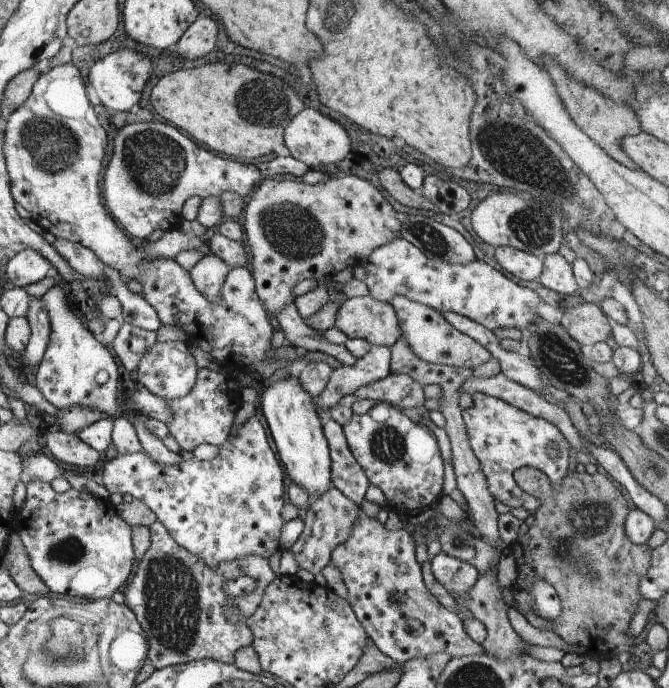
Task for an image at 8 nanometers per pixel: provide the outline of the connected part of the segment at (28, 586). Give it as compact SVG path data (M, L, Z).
M12 533L8 546L6 546L6 554L3 555L3 563L8 565L8 572L12 580L18 585L23 593L40 594L42 596L50 594L47 583L36 574L34 567L31 565L31 557L27 553L19 533Z

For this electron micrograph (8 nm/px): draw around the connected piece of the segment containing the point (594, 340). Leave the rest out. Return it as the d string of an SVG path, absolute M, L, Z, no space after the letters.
M597 303L579 304L562 313L561 325L582 348L591 348L610 338L610 322Z

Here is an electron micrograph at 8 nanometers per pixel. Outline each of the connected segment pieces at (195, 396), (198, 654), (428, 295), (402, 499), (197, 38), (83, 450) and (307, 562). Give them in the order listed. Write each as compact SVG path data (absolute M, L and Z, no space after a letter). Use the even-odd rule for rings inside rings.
M223 367L220 372L206 368L199 369L195 388L182 398L166 402L172 410L172 422L168 420L166 426L168 426L169 434L178 442L180 451L190 450L193 452L194 449L204 443L220 447L233 437L232 430L236 430L236 418L240 418L240 410L244 410L244 386L240 386L240 379L237 375L237 371L232 367Z
M160 521L154 522L150 529L150 548L137 563L136 574L123 593L125 604L135 611L138 622L146 631L150 643L148 661L155 669L174 666L200 659L217 660L233 664L235 653L252 645L255 636L247 624L232 624L226 618L224 606L240 610L245 617L252 616L264 596L264 589L277 576L266 558L246 556L232 562L220 562L218 570L204 564L198 556L172 538L170 531ZM249 575L256 580L256 590L238 598L228 598L222 584L228 579Z
M400 237L394 238L394 240L384 244L384 246L379 246L371 254L371 257L364 261L363 266L366 274L368 274L365 284L368 286L371 297L380 300L380 302L390 303L393 297L404 295L414 302L425 304L441 313L454 312L461 314L491 331L504 327L518 328L526 332L538 318L542 318L537 306L543 300L538 296L537 292L532 292L530 288L522 288L520 284L516 284L510 278L506 278L502 272L494 270L492 266L488 266L486 262L476 260L476 258L470 264L466 264L466 266L448 264L441 260L433 261L430 258L426 258L419 248L410 244L405 238Z
M377 403L376 410L353 415L343 426L350 452L366 473L368 480L384 493L388 505L404 507L410 512L435 505L442 492L444 462L434 433L413 422L400 409L388 403Z
M200 16L196 20L196 26L192 26L192 30L184 34L184 38L180 38L176 50L180 56L188 60L208 56L216 46L216 36L218 36L218 24L210 16Z
M51 429L46 434L46 446L54 460L74 468L92 468L100 458L98 450L85 443L79 435L68 434L58 429Z
M330 486L328 492L314 499L304 514L304 530L290 548L298 567L313 575L320 573L330 563L332 549L348 540L352 526L358 522L358 514L360 514L358 504L354 504L347 493L338 490L335 486Z

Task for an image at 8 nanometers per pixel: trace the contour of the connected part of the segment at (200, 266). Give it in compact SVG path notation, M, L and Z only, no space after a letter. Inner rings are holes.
M210 252L204 255L202 260L189 270L189 273L198 292L208 302L214 302L220 300L221 290L230 269L224 260L220 260L218 256Z

